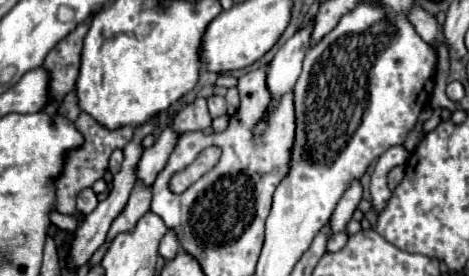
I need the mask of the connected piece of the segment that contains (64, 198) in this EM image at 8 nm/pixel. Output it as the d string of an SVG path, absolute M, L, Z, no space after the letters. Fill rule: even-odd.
M81 112L81 116L75 120L75 128L81 132L83 136L83 144L69 150L65 154L65 162L63 162L63 170L61 174L53 180L53 188L55 188L55 208L63 210L63 212L75 212L75 196L79 190L93 186L99 178L103 178L105 170L107 170L107 162L109 156L115 148L123 148L125 144L129 144L129 140L133 138L131 128L119 128L115 132L105 130L103 126L99 126L89 114Z

